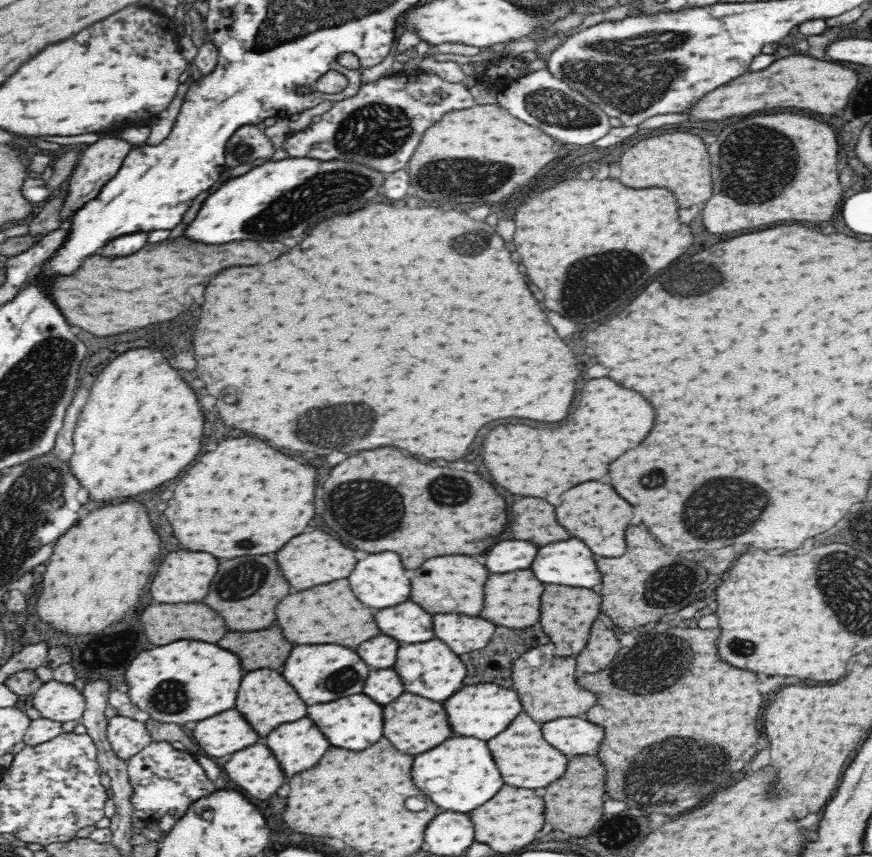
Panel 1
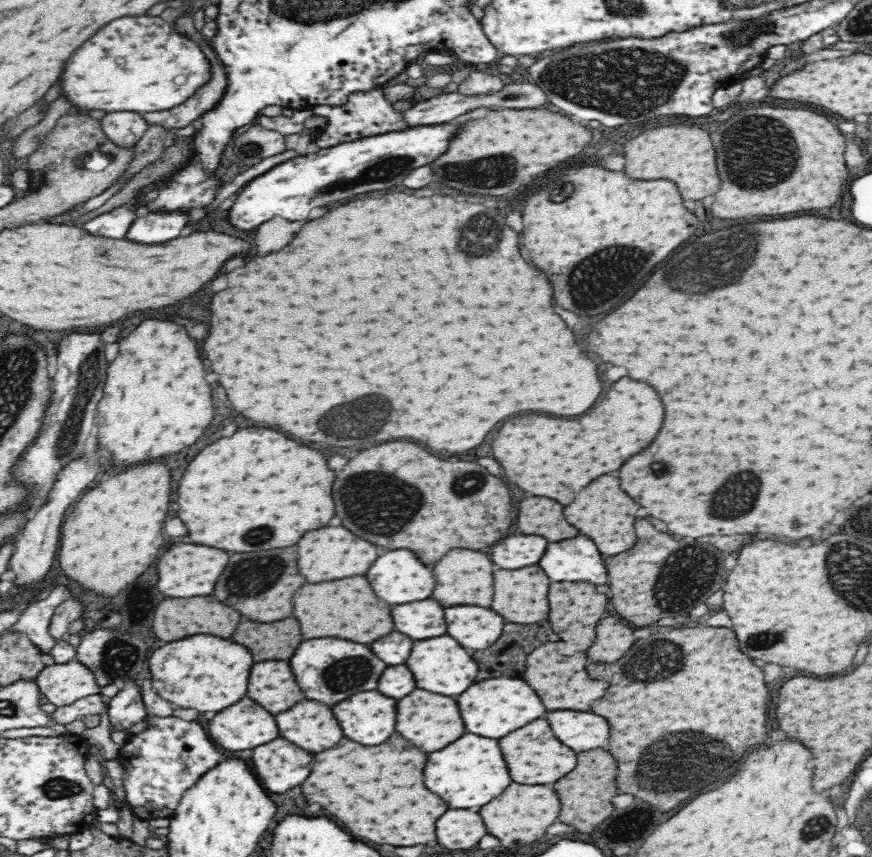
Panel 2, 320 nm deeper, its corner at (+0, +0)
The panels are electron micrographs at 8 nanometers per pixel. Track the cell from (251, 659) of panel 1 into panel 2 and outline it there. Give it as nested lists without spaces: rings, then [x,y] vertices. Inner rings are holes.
[[[286,618],[272,624],[242,622],[236,628],[232,640],[250,648],[254,662],[290,660],[290,656],[302,642],[302,634],[298,620]]]

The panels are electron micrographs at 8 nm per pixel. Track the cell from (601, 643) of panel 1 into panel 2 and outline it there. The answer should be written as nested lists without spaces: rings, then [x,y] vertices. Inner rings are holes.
[[[604,618],[596,628],[594,644],[588,648],[588,658],[592,662],[616,662],[632,648],[634,640],[632,628],[620,618]]]

